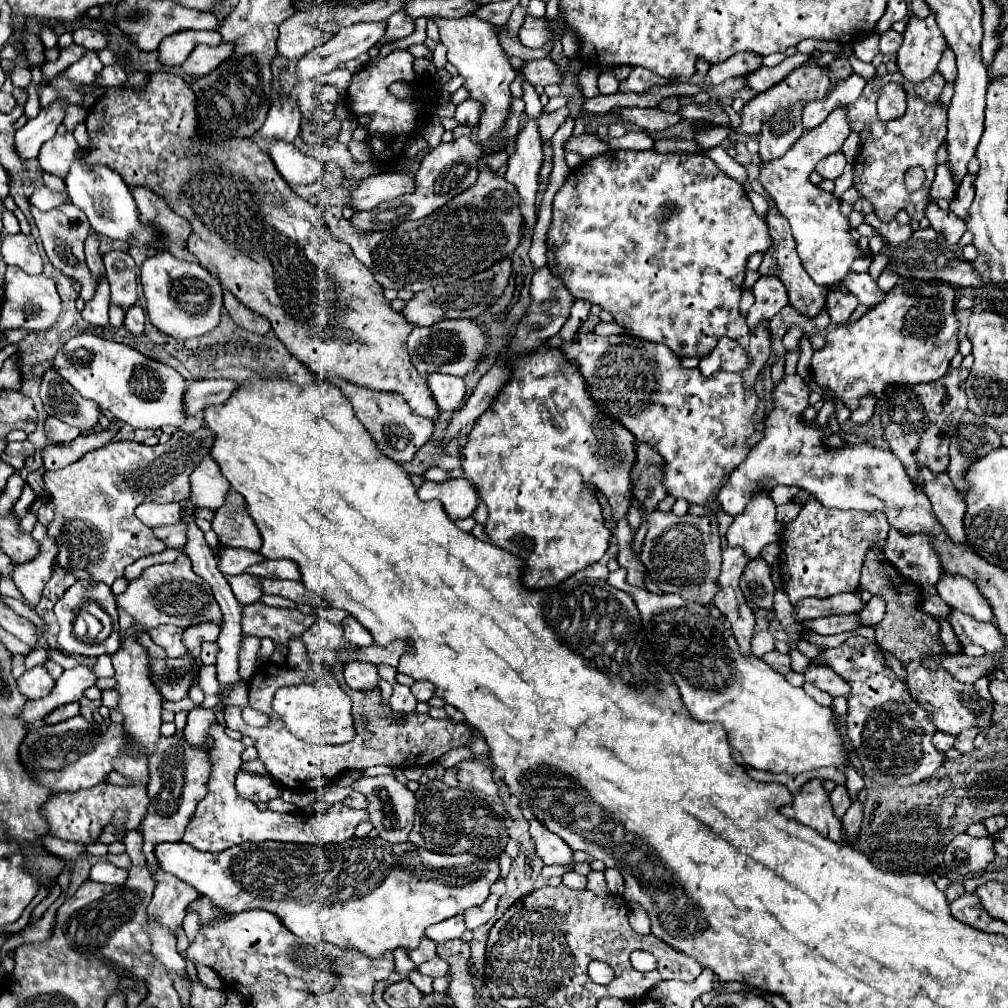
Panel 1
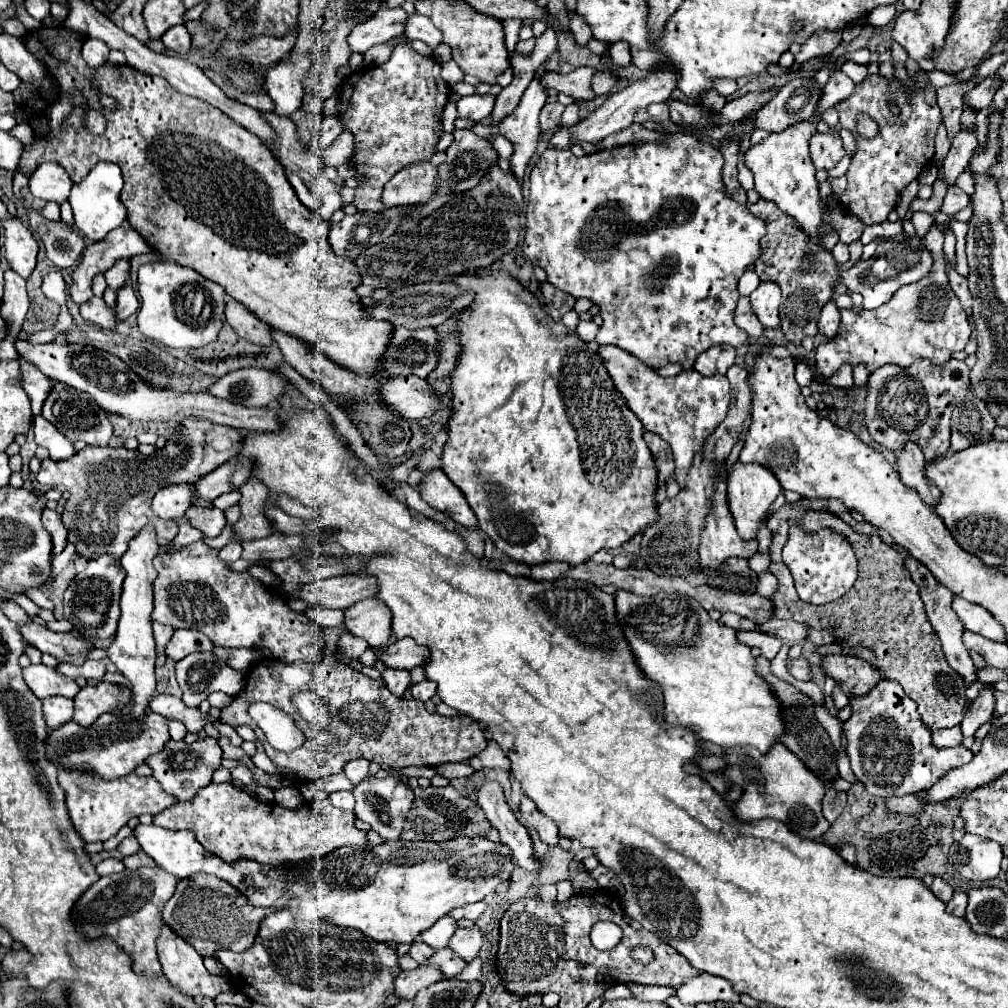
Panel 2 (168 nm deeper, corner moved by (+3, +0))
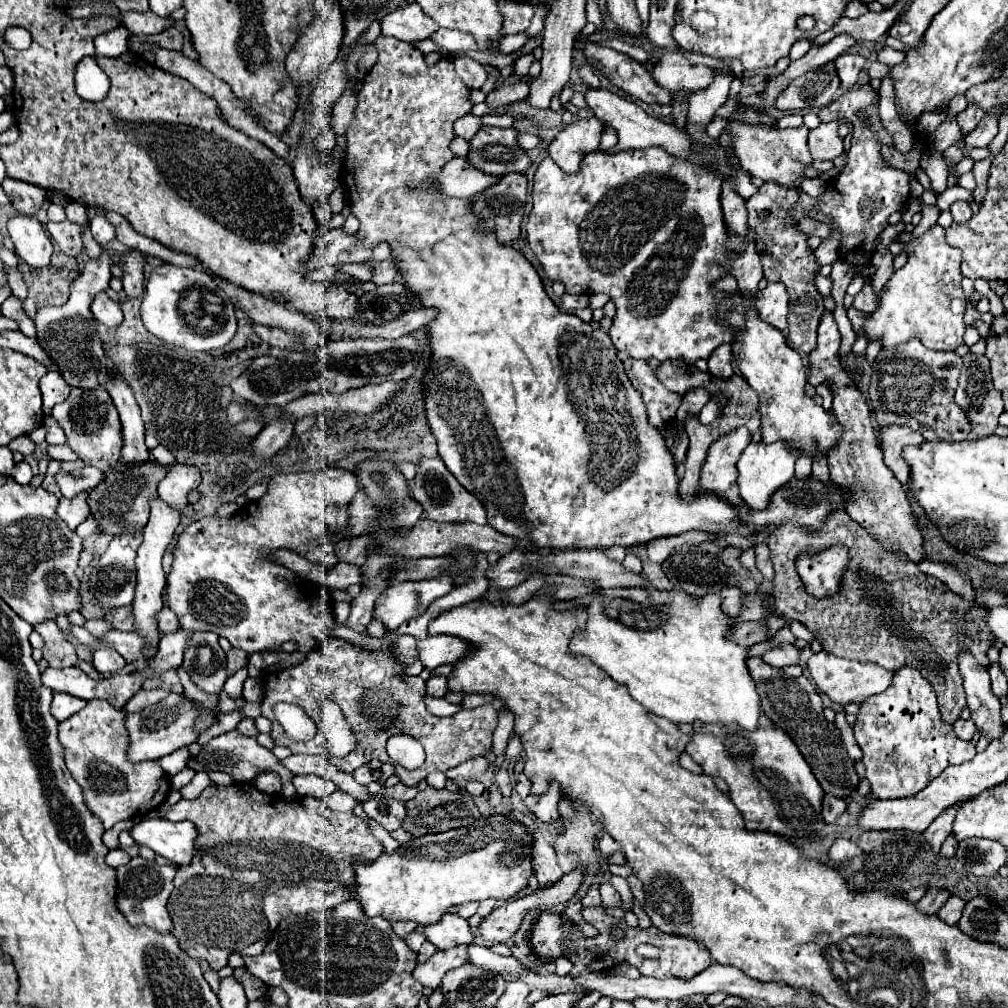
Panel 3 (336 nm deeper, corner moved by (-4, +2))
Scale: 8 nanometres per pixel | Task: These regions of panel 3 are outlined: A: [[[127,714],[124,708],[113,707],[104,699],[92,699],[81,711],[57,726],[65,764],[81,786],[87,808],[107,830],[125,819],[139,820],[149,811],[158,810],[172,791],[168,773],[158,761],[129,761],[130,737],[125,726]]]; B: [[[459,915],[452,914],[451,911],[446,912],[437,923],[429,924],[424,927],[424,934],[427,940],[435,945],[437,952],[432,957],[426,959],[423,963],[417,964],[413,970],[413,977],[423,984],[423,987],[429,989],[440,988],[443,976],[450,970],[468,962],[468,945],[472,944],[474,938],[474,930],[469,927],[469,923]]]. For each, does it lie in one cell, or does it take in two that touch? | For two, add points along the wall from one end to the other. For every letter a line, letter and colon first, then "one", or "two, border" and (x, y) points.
A: one
B: two, border (467, 946), (462, 943), (437, 950)

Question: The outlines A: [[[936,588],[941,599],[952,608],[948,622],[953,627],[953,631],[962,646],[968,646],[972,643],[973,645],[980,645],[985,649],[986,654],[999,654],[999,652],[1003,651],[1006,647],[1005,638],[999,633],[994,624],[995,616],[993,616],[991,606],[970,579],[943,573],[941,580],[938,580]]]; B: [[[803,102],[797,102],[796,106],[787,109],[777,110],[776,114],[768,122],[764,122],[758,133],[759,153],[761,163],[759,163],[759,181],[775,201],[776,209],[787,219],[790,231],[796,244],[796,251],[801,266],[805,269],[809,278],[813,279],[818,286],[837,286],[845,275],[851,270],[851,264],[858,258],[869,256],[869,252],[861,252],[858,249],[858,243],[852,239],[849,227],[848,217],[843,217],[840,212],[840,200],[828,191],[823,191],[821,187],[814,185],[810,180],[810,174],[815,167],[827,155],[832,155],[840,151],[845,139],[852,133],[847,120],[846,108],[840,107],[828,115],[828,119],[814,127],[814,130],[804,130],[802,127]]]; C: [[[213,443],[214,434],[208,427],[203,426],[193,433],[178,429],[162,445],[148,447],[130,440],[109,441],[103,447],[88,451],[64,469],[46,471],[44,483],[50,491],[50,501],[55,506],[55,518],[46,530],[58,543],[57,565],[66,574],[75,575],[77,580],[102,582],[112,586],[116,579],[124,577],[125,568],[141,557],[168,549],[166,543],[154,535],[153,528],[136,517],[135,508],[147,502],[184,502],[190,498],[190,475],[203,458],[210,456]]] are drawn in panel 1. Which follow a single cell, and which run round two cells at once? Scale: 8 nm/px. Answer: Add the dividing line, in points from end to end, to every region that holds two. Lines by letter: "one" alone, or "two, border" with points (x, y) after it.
A: two, border (952, 610), (956, 609), (965, 612), (977, 621), (993, 623)
B: two, border (804, 130), (781, 156), (762, 161)
C: one

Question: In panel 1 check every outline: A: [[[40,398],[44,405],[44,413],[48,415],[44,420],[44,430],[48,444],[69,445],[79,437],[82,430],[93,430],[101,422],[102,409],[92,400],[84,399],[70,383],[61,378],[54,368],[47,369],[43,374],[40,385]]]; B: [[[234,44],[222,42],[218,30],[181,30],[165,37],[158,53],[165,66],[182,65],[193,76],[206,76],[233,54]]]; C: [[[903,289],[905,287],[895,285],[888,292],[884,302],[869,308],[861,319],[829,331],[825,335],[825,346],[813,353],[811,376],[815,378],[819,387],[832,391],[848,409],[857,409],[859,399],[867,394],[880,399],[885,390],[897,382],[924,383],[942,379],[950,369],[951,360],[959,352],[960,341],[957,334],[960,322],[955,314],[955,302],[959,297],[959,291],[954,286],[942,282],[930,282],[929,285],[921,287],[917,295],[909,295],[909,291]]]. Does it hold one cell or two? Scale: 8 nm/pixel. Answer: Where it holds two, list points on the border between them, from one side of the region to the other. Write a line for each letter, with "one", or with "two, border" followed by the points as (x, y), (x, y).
A: two, border (47, 416), (55, 416), (81, 430)
B: two, border (222, 42), (215, 45), (199, 44), (182, 64)
C: one

